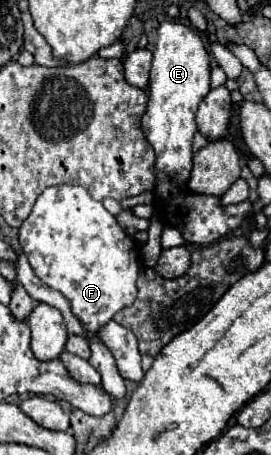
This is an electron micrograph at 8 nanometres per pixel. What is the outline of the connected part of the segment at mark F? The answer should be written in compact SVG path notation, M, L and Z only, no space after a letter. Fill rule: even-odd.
M59 184L47 188L37 202L33 204L31 214L25 218L25 222L19 228L19 244L33 268L33 272L53 290L59 290L69 302L73 314L81 320L89 334L89 344L91 344L91 366L101 374L101 386L117 400L123 400L127 396L127 388L123 378L117 372L117 366L113 362L113 356L105 348L105 344L95 338L97 330L105 326L121 308L127 308L135 302L137 298L137 286L135 280L139 276L139 248L137 244L123 232L119 226L117 218L109 214L99 200L93 200L89 192L79 186L79 184Z

